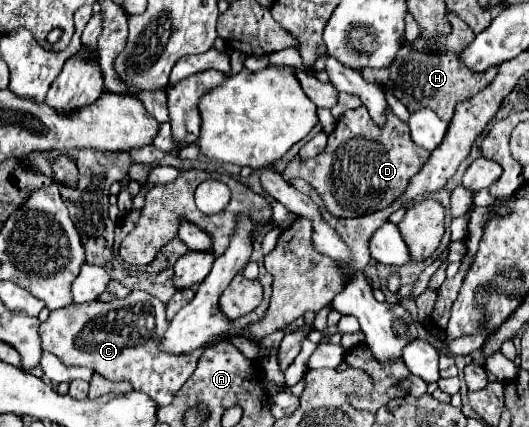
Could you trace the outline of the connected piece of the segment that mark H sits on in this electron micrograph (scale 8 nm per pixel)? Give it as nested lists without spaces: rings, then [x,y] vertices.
[[[448,17],[448,19],[452,23],[452,35],[438,39],[438,41],[426,41],[420,37],[416,43],[404,45],[400,49],[392,67],[380,69],[380,71],[366,69],[366,71],[362,71],[362,77],[368,83],[386,85],[390,89],[390,93],[408,107],[410,113],[412,113],[412,109],[428,107],[428,109],[436,111],[436,115],[440,115],[440,119],[450,121],[454,117],[454,107],[466,99],[472,99],[478,91],[482,91],[486,85],[490,85],[492,79],[496,77],[498,69],[488,69],[486,73],[468,71],[458,61],[458,55],[466,45],[472,43],[474,33],[468,33],[468,25],[460,17]]]

